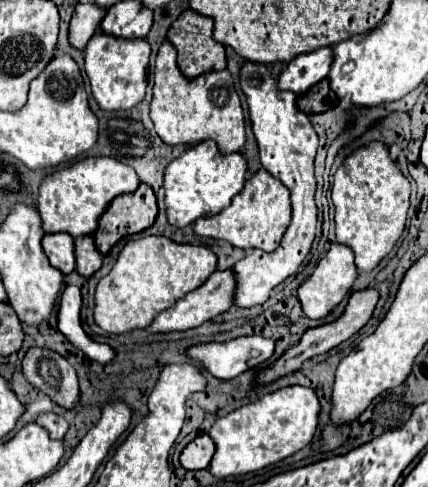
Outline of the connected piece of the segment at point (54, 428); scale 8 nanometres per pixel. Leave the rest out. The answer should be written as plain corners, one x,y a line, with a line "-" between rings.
49,412
49,414
41,414
41,416
37,418
37,424
43,426
53,440
63,440
63,436
65,436
65,432
67,432
67,426
69,426
63,416
51,414
51,412

